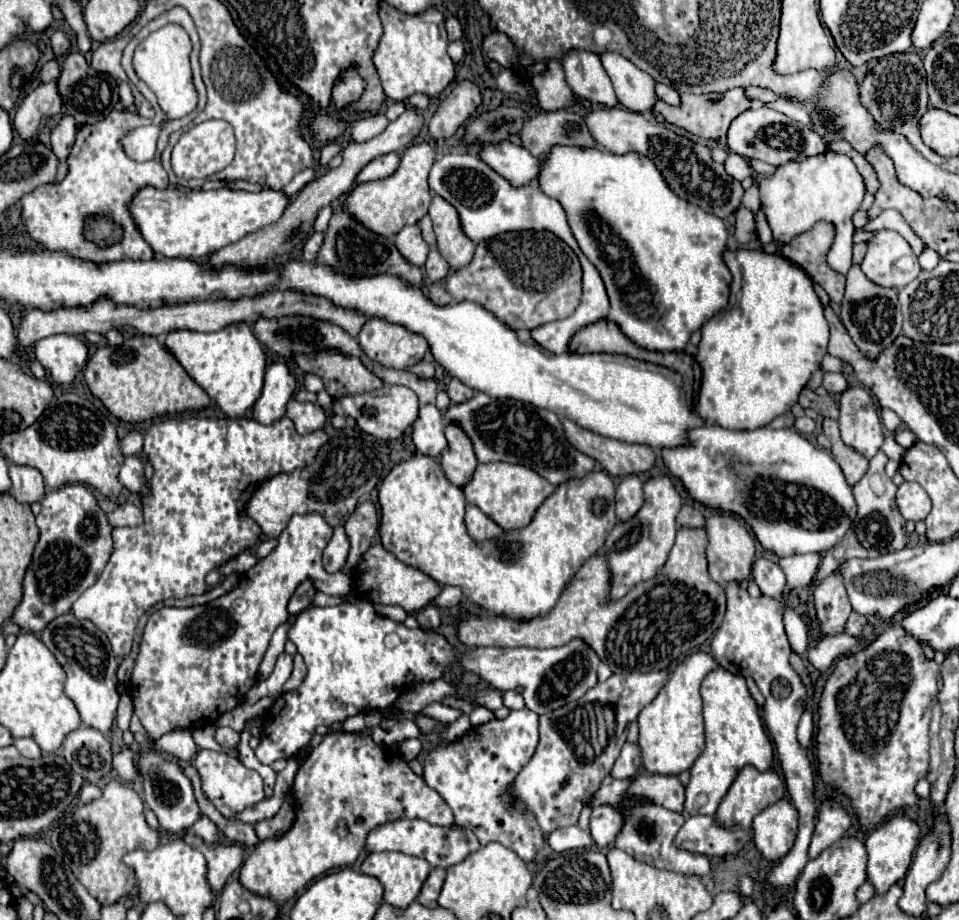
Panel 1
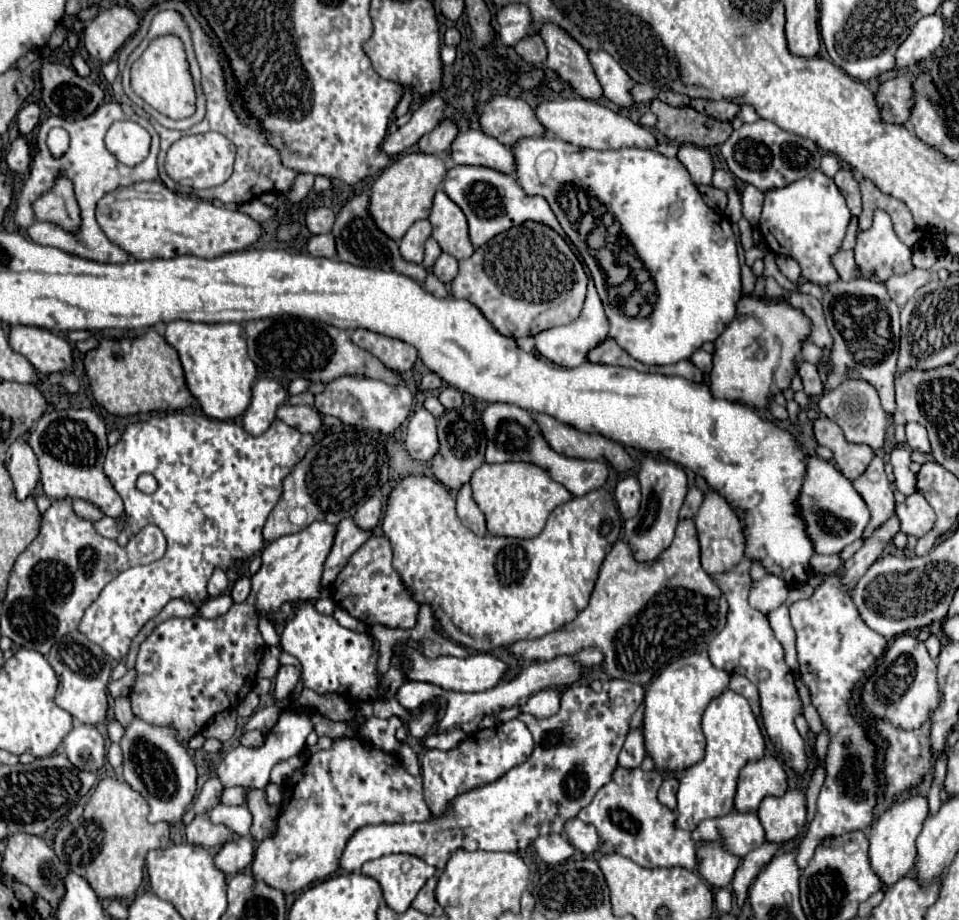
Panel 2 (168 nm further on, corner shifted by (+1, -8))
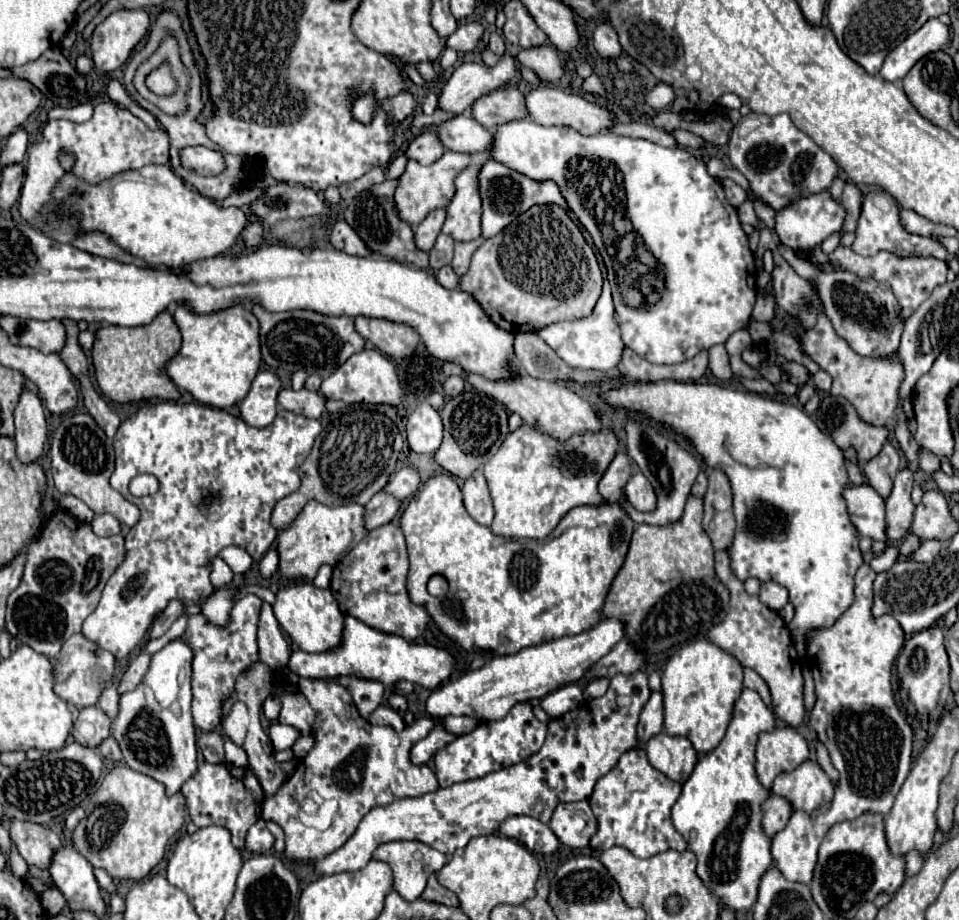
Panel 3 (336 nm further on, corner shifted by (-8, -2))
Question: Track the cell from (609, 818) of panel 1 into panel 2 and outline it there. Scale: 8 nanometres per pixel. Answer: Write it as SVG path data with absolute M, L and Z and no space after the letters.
M571 819L565 825L565 833L573 843L573 847L583 855L593 855L599 851L599 835L593 825L583 823L581 819Z

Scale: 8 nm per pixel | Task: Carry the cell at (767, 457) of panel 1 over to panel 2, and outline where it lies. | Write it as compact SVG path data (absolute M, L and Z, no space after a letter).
M805 455L805 477L797 497L797 513L805 523L805 533L813 543L817 555L837 555L849 543L861 539L869 523L869 511L853 483L829 461L817 455Z

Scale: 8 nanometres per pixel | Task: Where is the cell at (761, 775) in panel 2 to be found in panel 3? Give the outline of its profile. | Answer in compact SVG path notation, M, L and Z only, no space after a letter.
M776 727L758 735L756 773L760 783L770 789L776 775L794 769L808 759L808 743L794 727Z

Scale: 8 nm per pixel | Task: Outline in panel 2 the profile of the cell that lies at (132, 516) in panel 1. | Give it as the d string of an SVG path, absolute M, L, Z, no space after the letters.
M103 517L103 519L99 519L97 523L95 523L95 531L99 533L99 535L103 535L103 537L107 537L107 539L117 539L117 535L119 535L119 525L117 525L117 519L113 519L113 517Z

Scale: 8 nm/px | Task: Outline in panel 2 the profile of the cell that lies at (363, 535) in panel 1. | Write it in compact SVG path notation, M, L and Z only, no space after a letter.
M371 497L367 499L367 503L363 503L359 507L359 511L355 513L355 523L357 527L365 529L365 531L371 531L377 523L379 523L379 517L381 517L381 499L379 497Z

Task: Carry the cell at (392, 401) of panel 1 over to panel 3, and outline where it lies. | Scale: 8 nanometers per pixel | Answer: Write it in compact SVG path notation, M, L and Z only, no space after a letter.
M368 347L348 357L346 363L342 363L328 379L322 381L320 391L328 399L340 399L344 403L386 403L394 407L402 401L404 395L394 363L378 349L368 349Z

